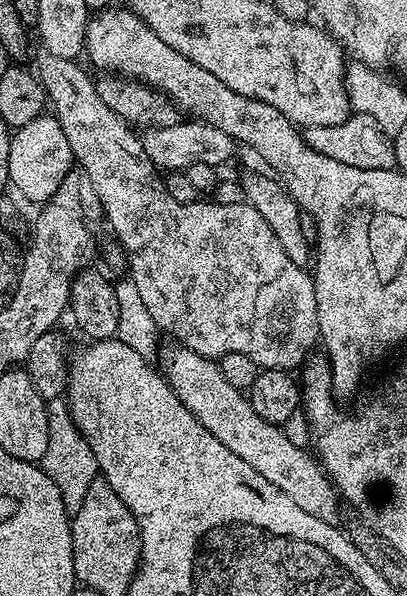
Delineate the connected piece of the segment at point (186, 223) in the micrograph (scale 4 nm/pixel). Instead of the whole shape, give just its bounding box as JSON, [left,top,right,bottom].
[34,48,320,372]

